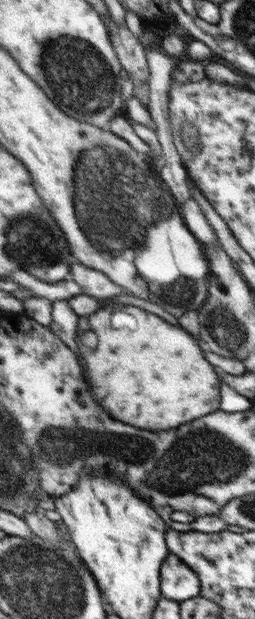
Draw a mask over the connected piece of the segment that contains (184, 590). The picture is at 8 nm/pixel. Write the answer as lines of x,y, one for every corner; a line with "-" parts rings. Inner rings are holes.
169,553
160,568
162,596
177,603
200,594
200,580
178,556

